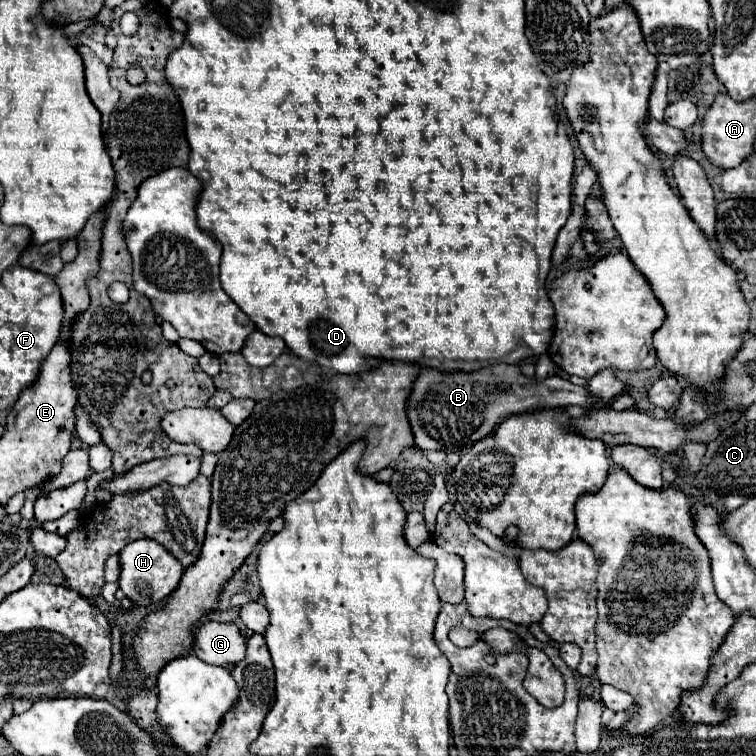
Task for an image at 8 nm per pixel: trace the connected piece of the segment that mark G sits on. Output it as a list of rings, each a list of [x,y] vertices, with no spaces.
[[[207,621],[195,631],[193,653],[209,665],[233,667],[245,659],[245,637],[237,623]]]

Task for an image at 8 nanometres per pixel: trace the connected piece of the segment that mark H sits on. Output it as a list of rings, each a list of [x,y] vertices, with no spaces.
[[[137,539],[121,551],[119,585],[125,597],[131,599],[135,605],[151,605],[165,601],[177,589],[181,575],[183,575],[183,565],[179,563],[179,559],[153,539]]]

